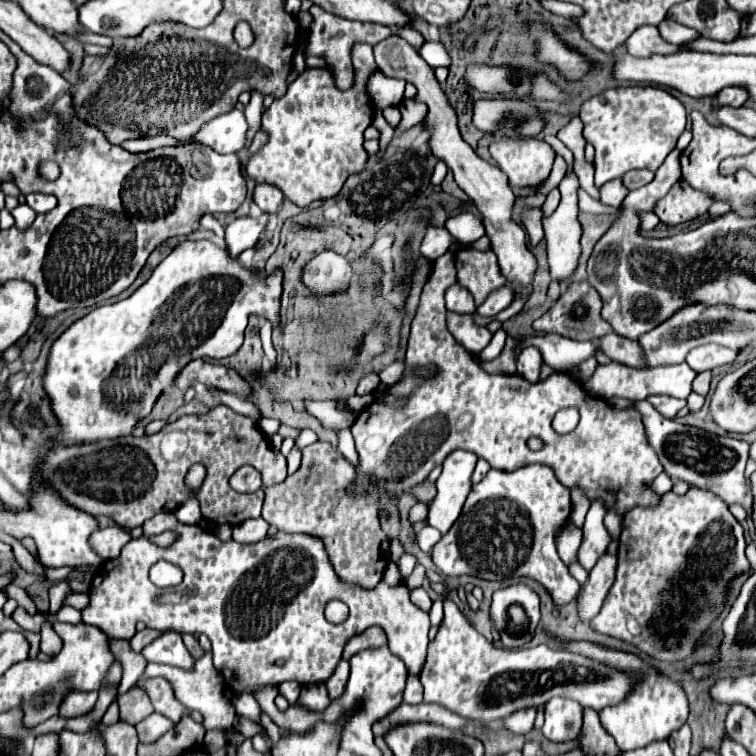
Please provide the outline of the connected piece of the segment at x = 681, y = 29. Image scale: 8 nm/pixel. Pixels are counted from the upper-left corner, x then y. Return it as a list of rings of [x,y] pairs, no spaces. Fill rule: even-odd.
[[[666,19],[658,25],[658,31],[662,35],[662,39],[666,39],[668,43],[674,43],[674,45],[684,45],[684,43],[690,43],[694,39],[698,39],[698,33],[694,29],[688,29],[672,19]]]

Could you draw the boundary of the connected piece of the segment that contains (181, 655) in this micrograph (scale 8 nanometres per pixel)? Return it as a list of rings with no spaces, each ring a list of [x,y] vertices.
[[[174,631],[168,635],[162,635],[160,639],[150,643],[148,647],[144,647],[142,655],[150,663],[166,663],[166,665],[182,667],[182,669],[190,669],[194,665],[194,659],[188,653],[188,649],[184,647],[182,637]]]

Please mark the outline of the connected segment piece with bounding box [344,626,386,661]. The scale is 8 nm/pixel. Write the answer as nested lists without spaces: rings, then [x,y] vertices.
[[[369,627],[366,629],[366,633],[358,635],[358,641],[352,641],[346,645],[344,649],[344,659],[348,661],[350,657],[354,657],[354,653],[358,651],[364,651],[364,649],[370,649],[370,647],[382,647],[386,645],[386,634],[382,631],[382,627]]]

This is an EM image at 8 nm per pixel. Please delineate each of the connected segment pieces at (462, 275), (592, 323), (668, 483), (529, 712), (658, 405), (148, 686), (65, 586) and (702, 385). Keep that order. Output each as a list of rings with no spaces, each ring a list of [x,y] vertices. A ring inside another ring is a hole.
[[[462,247],[456,253],[456,269],[458,283],[474,295],[476,305],[480,305],[490,295],[490,291],[498,289],[506,282],[494,251],[476,251]]]
[[[586,281],[572,283],[568,287],[568,291],[536,321],[536,331],[558,333],[562,337],[576,339],[576,341],[594,341],[594,339],[612,331],[610,323],[606,323],[600,317],[600,309],[602,309],[602,301],[600,301],[600,295],[594,287],[590,287]]]
[[[660,473],[656,479],[654,479],[654,483],[652,483],[652,489],[658,493],[658,495],[662,495],[662,493],[668,493],[670,489],[672,489],[672,479],[666,475],[666,473]]]
[[[526,709],[526,711],[518,711],[514,715],[510,715],[510,719],[506,719],[506,723],[502,723],[508,731],[512,733],[530,733],[532,725],[534,725],[534,709]]]
[[[650,395],[650,399],[646,399],[646,401],[650,401],[654,405],[654,409],[668,419],[674,419],[676,413],[686,405],[686,401],[674,399],[674,397],[668,397],[668,395]]]
[[[162,677],[142,679],[142,683],[136,683],[136,687],[144,689],[146,695],[150,695],[150,703],[154,707],[154,713],[168,717],[174,723],[180,721],[182,713],[186,713],[186,707],[174,699],[174,691],[166,679],[162,679]]]
[[[68,579],[54,583],[54,585],[50,587],[50,613],[56,615],[56,613],[62,609],[64,599],[66,599],[68,595],[72,595],[72,593],[74,593],[74,591],[72,591]]]
[[[712,371],[699,373],[692,383],[692,389],[699,390],[701,395],[706,396],[710,390],[710,381],[712,381]]]

